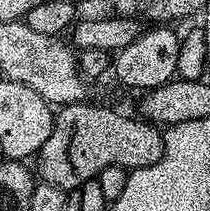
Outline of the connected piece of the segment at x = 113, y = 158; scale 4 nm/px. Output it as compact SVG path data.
M89 102L67 103L56 112L51 137L47 137L47 145L43 145L36 160L39 175L41 170L40 178L61 187L66 193L96 179L100 171L107 169L107 165L132 169L155 165L155 161L163 157L165 137L158 124L140 117L132 119L109 107Z

